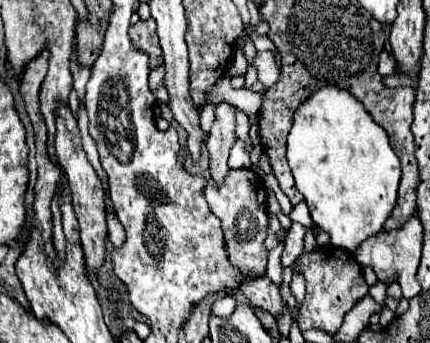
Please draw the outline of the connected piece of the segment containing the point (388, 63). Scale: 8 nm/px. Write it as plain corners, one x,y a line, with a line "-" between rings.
382,51
382,55
380,55
378,71
380,71
382,77
386,77
386,75
394,75
394,71
396,71
396,61
394,61
394,57
388,55
386,51

